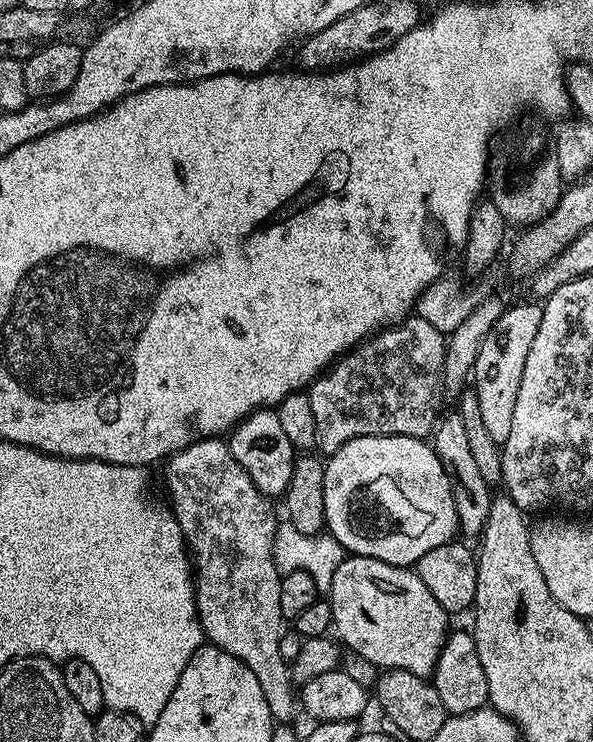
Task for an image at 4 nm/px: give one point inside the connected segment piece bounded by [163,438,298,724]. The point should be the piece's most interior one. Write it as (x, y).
(229, 527)

